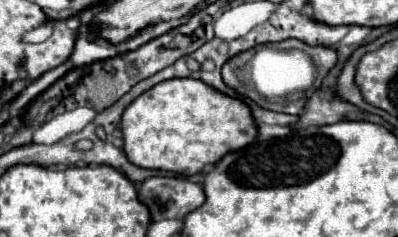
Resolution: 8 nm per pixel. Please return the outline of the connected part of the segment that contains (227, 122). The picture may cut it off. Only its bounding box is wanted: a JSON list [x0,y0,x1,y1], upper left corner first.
[121,79,257,175]

